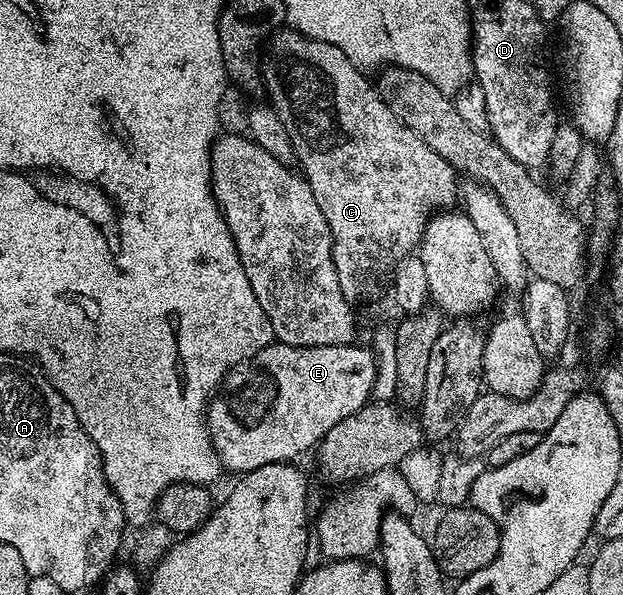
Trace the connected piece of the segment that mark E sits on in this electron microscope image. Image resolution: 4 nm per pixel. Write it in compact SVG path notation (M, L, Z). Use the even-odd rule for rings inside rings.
M268 343L264 349L256 349L251 356L244 360L243 364L235 366L230 373L223 379L221 388L212 396L205 414L207 429L211 432L211 442L219 456L219 464L224 470L232 469L235 475L242 475L249 471L257 471L257 467L265 467L266 465L282 465L284 463L294 462L295 457L299 457L302 453L307 453L316 448L322 441L325 434L333 431L333 427L337 427L337 423L341 423L341 419L349 419L349 415L353 415L357 411L361 411L372 400L374 391L374 381L377 375L375 355L370 348L362 349L359 343L350 345L326 345L325 347L313 347L306 349L305 347L297 347L296 345L285 345L282 343Z

